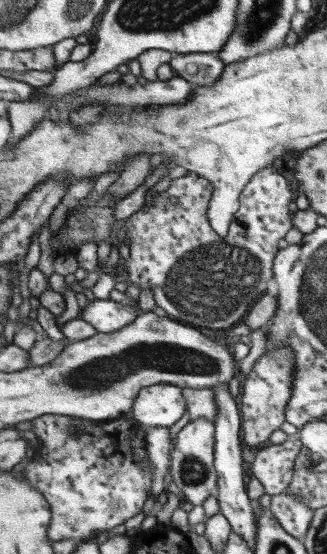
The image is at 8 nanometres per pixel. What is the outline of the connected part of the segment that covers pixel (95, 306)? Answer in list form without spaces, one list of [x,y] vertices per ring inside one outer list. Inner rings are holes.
[[[95,299],[82,310],[80,318],[92,323],[98,332],[111,333],[132,324],[142,312],[110,299]]]

